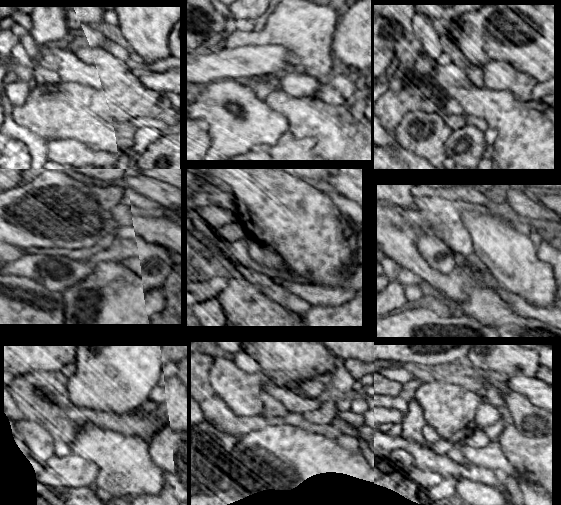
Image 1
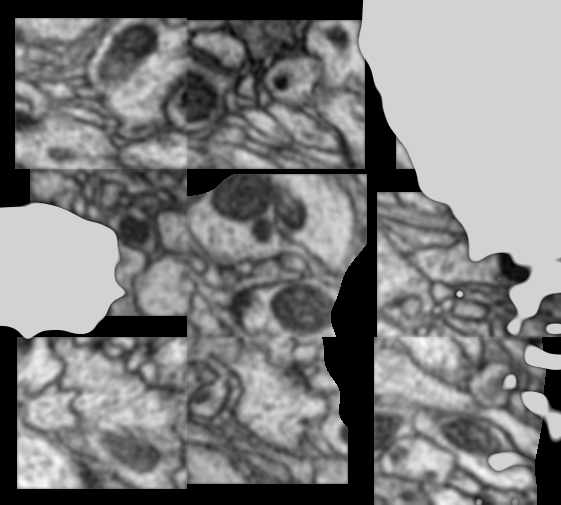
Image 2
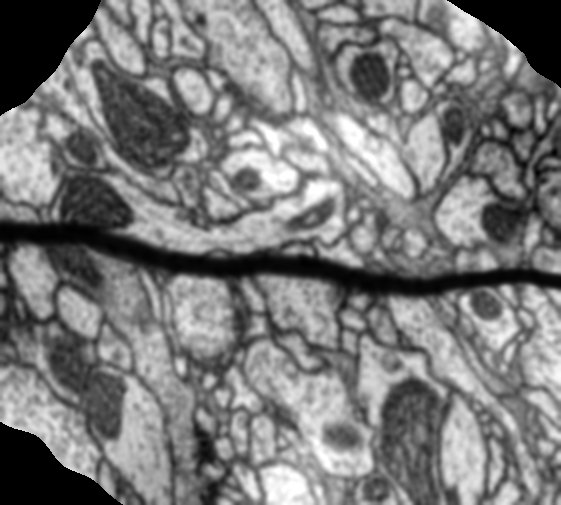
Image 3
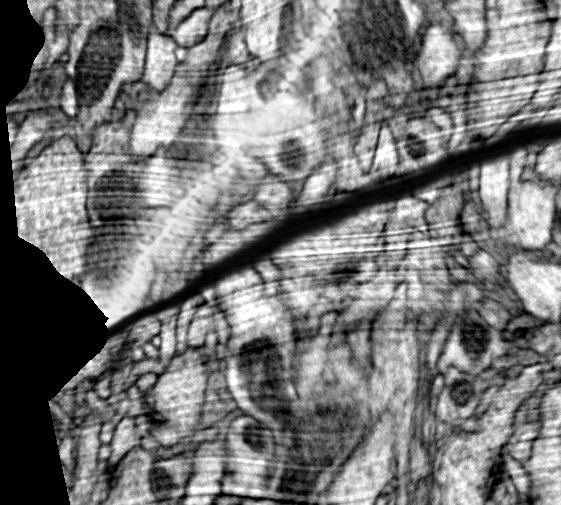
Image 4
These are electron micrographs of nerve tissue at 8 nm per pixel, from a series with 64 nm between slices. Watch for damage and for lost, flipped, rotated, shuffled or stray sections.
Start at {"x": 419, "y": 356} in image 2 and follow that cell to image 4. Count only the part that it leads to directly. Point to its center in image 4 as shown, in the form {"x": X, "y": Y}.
{"x": 357, "y": 488}

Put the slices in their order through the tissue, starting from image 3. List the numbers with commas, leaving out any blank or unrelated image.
3, 4, 1, 2

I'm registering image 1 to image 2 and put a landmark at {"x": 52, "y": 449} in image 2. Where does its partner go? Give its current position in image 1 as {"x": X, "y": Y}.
{"x": 304, "y": 190}

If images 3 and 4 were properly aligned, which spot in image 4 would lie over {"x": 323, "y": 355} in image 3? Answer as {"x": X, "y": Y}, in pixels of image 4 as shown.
{"x": 289, "y": 301}

